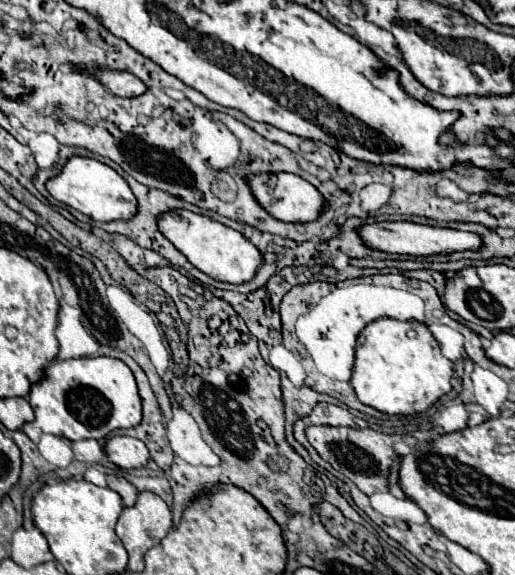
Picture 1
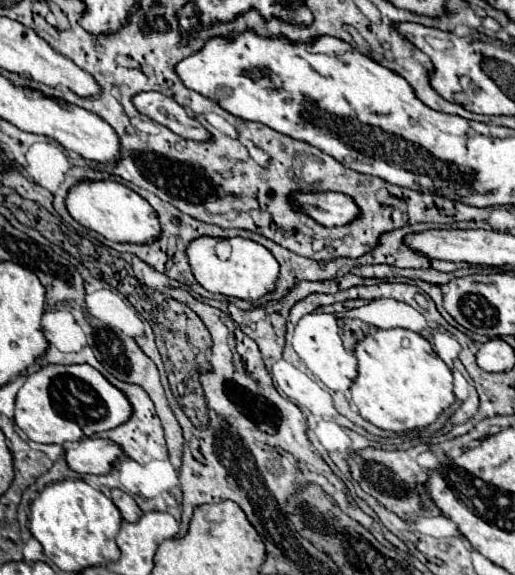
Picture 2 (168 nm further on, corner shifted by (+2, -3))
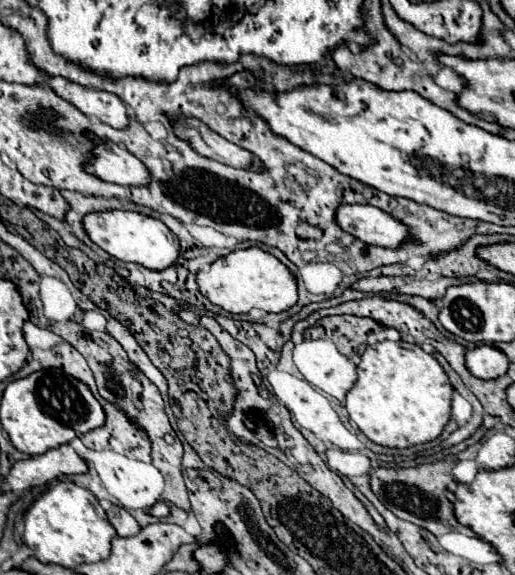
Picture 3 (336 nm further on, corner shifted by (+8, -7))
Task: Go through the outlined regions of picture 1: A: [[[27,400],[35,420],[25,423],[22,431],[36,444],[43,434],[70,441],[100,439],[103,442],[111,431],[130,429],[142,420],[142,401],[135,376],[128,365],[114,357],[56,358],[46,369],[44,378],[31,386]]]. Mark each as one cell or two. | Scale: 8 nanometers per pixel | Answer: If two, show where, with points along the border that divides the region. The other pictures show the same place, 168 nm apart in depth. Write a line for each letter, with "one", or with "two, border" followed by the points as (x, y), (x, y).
A: one

